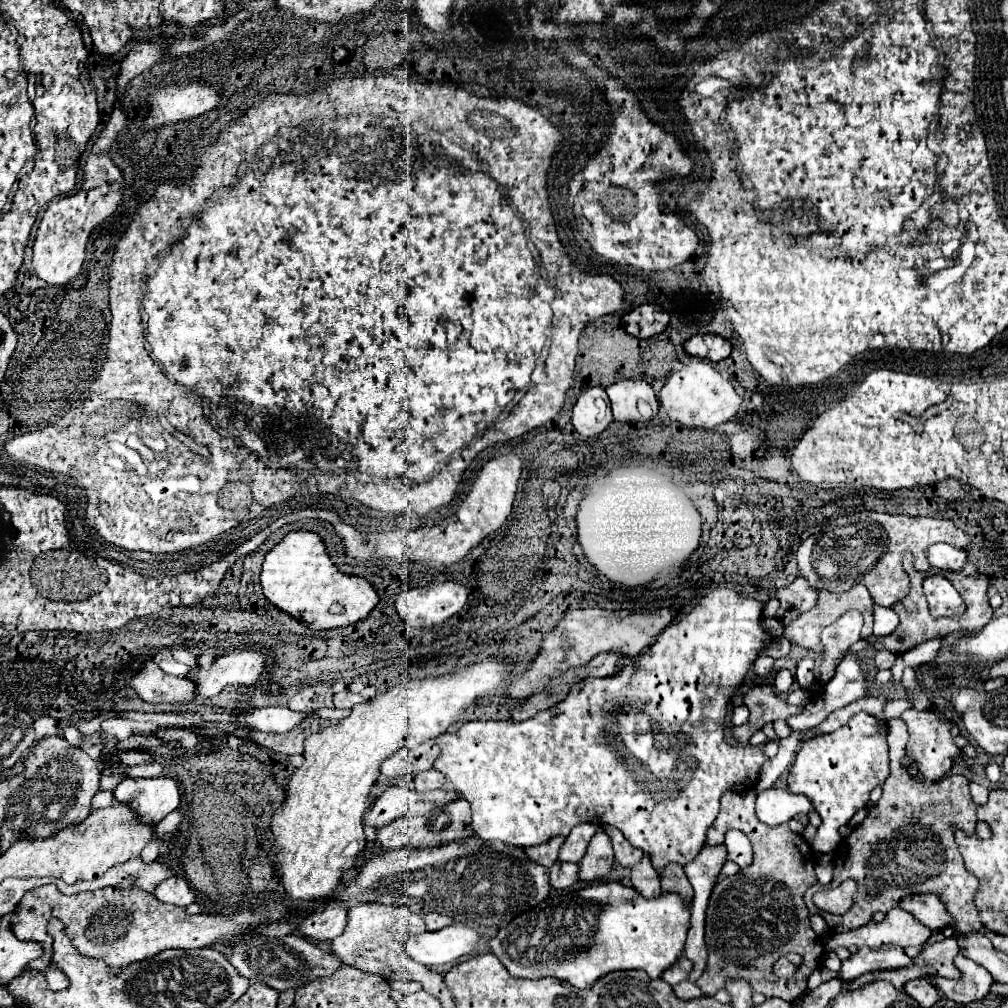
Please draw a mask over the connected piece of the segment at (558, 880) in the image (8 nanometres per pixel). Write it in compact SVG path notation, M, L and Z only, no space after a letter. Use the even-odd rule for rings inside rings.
M557 862L549 868L549 884L555 890L569 888L571 884L577 882L577 864L567 864L567 862Z

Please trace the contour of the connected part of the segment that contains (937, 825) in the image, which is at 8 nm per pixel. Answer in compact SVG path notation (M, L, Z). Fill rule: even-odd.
M901 718L889 720L889 756L891 756L891 774L885 780L883 786L883 796L877 802L877 806L867 814L867 818L863 820L863 824L859 828L855 828L847 838L841 840L841 844L837 846L837 852L833 852L833 864L835 864L835 872L833 872L833 880L829 886L821 886L815 884L809 888L809 892L805 892L805 904L811 912L819 914L827 926L829 932L849 932L849 930L857 930L865 924L869 924L871 914L881 910L883 914L887 914L891 908L895 908L899 904L901 898L913 894L913 892L935 892L941 902L947 906L949 914L955 918L959 932L971 932L971 930L983 930L983 924L977 916L977 908L975 908L975 892L979 888L979 880L975 876L971 876L965 870L965 864L961 860L961 854L957 850L955 844L955 830L965 830L965 832L973 832L973 822L975 822L975 802L971 800L969 794L969 780L965 776L945 776L939 782L933 784L925 784L925 782L917 782L915 778L909 776L907 770L901 768L899 760L905 754L905 744L907 744L907 726ZM853 878L857 882L857 894L853 896L853 906L849 912L845 912L843 916L837 914L829 914L823 912L819 908L815 908L815 904L811 902L813 894L821 888L835 888L839 886L843 880ZM867 888L879 888L881 896L879 898L869 898L867 896Z

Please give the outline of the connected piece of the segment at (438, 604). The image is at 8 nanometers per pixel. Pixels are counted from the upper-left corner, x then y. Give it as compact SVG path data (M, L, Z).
M441 582L431 588L411 588L411 590L401 592L395 600L395 608L407 626L429 628L429 626L441 624L447 618L451 618L453 614L457 614L465 606L465 602L467 602L465 586L461 586L459 582Z

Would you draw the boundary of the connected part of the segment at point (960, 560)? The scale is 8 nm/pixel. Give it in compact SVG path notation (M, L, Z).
M941 542L929 546L925 550L925 554L927 554L929 564L939 570L959 570L967 562L965 552L949 546L949 544L941 544Z

